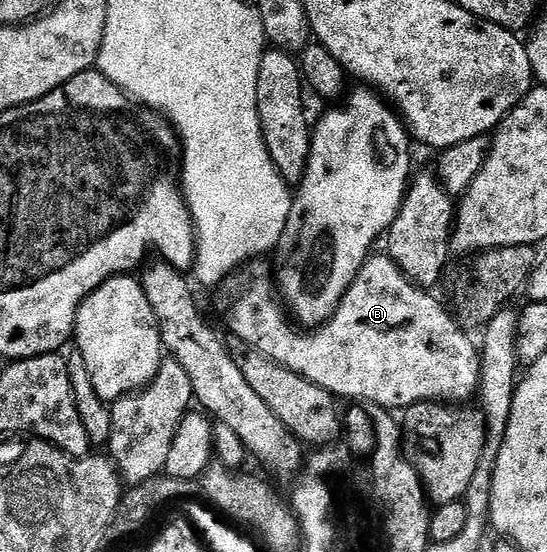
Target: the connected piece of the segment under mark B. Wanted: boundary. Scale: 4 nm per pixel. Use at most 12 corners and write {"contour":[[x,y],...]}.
{"contour":[[389,255],[325,324],[259,258],[217,285],[229,335],[337,398],[466,402],[467,329]]}

